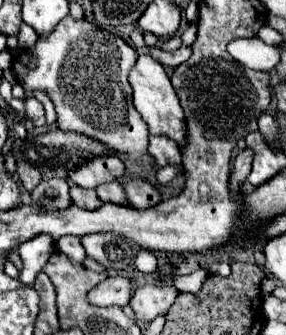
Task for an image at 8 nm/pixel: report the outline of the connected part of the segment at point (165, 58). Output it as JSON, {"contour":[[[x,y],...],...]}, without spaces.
{"contour":[[[155,46],[155,48],[149,50],[149,54],[151,54],[157,62],[161,62],[163,66],[177,68],[179,64],[183,64],[185,60],[189,60],[189,56],[191,56],[191,48],[189,48],[189,46],[183,46],[183,48],[175,50],[175,52],[165,52],[165,50],[161,50],[159,46]]]}

